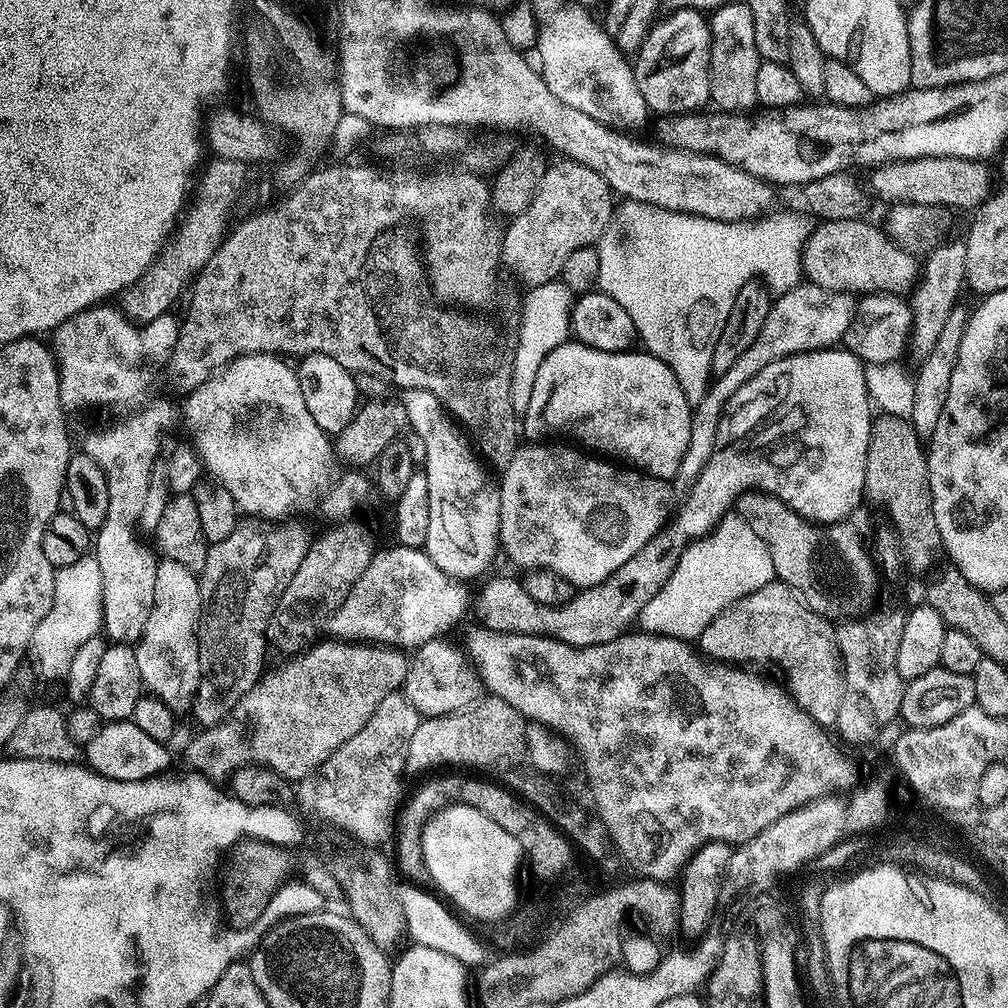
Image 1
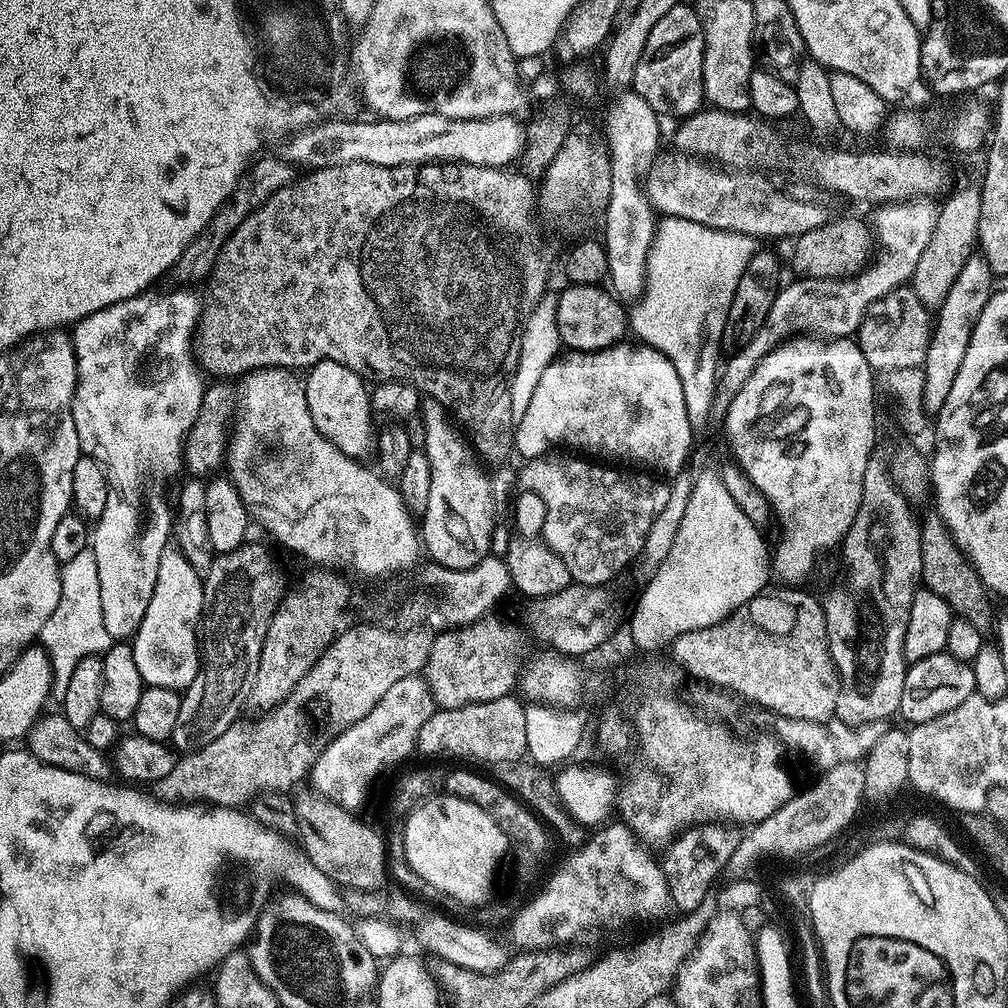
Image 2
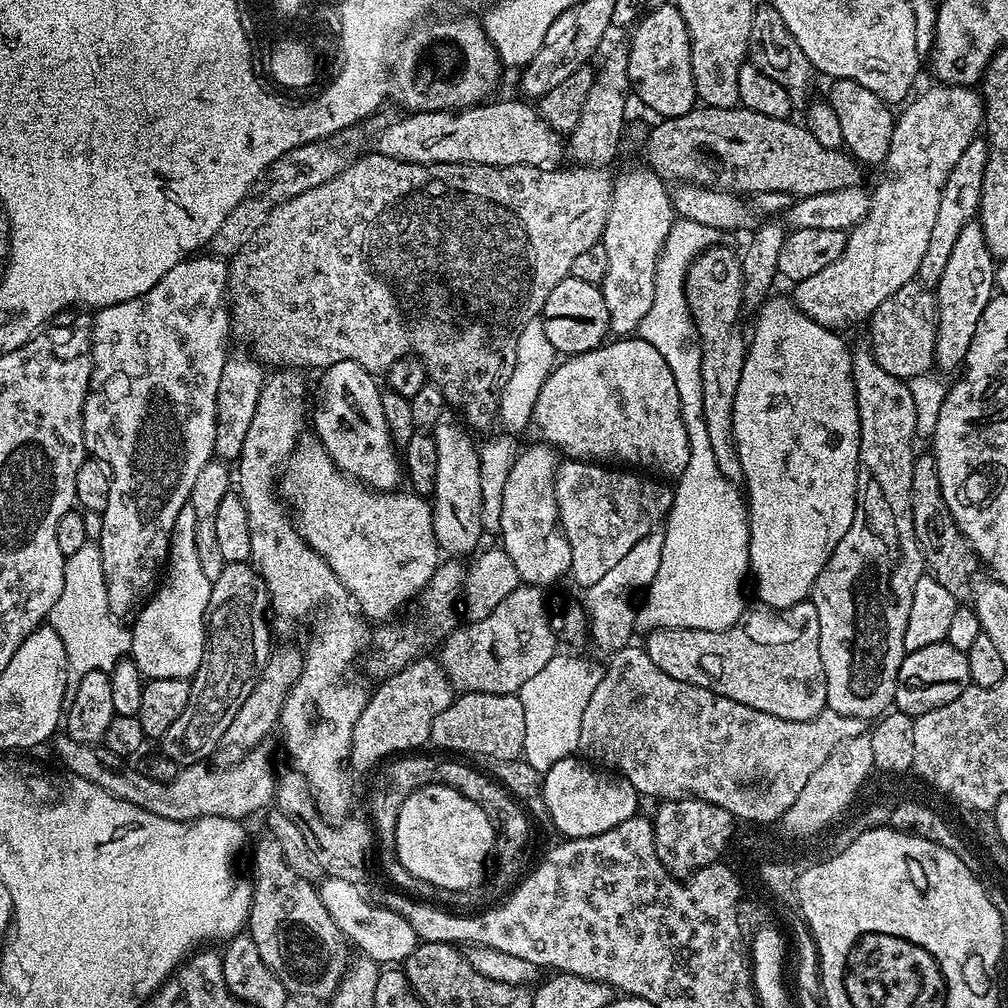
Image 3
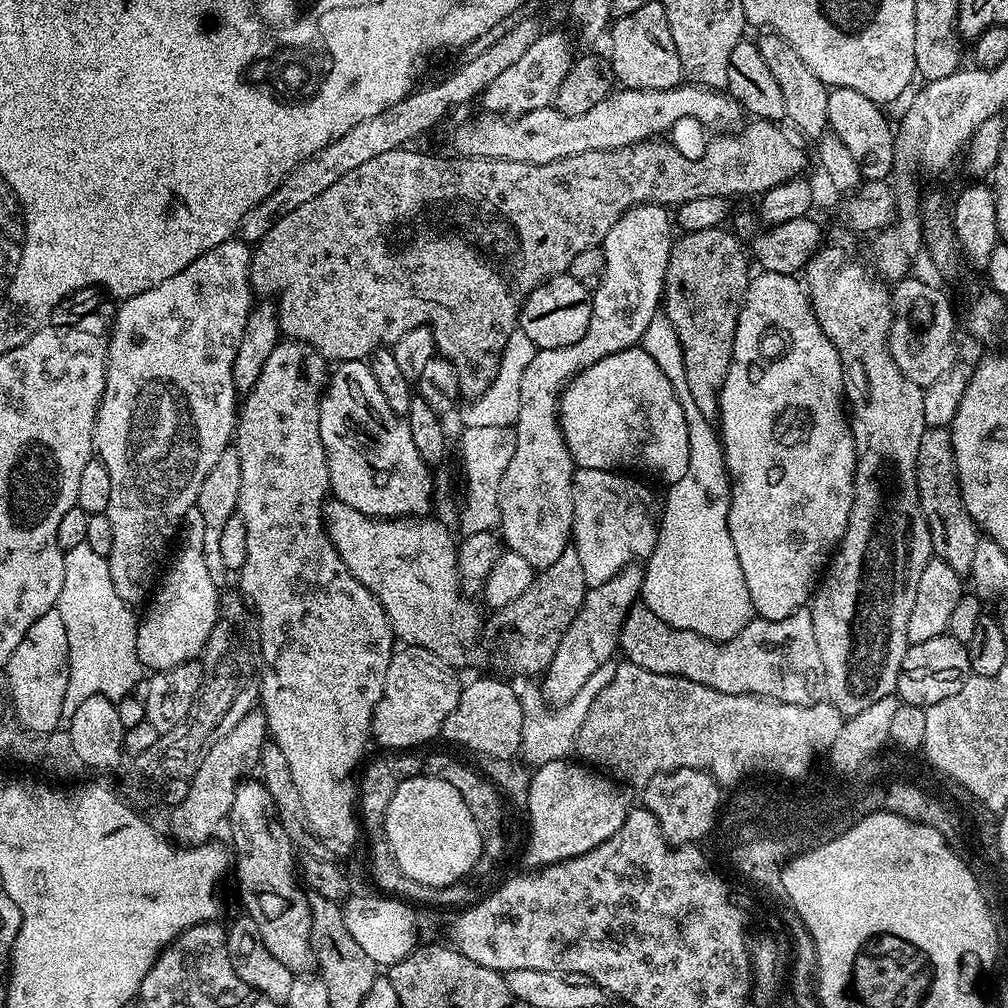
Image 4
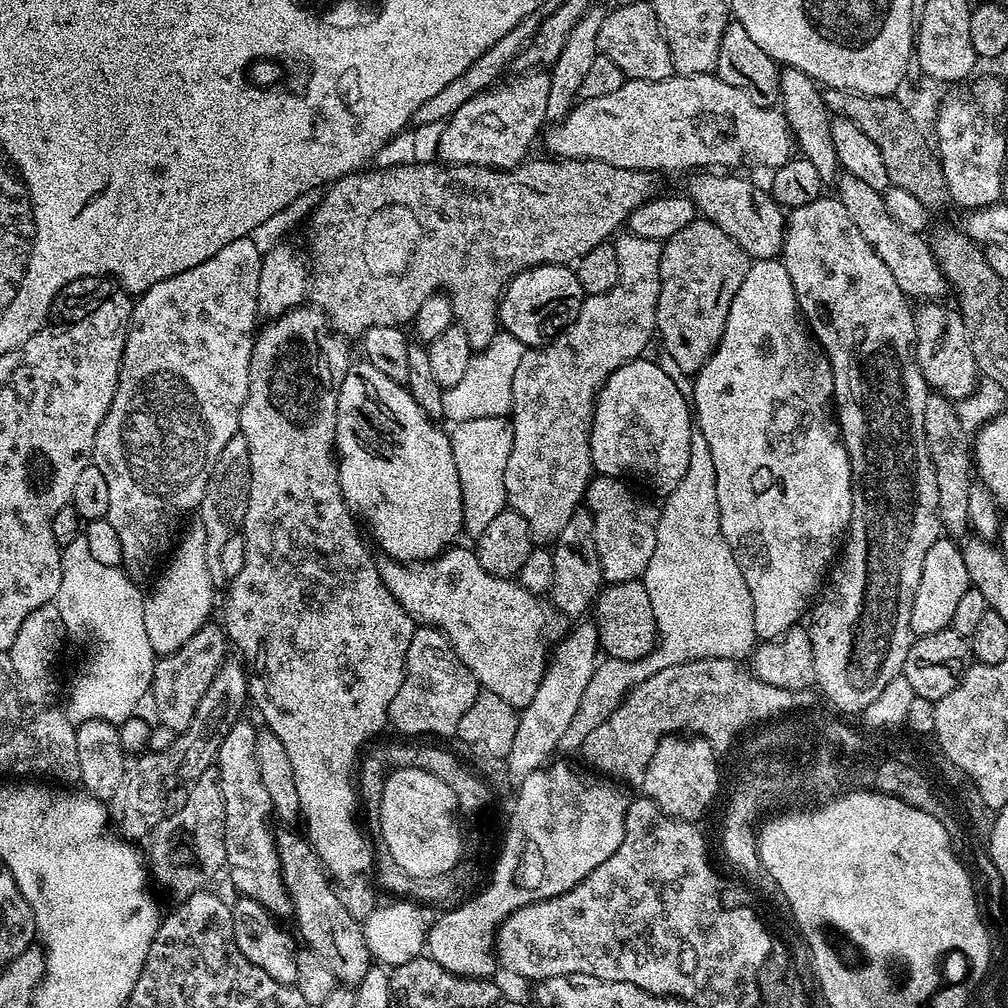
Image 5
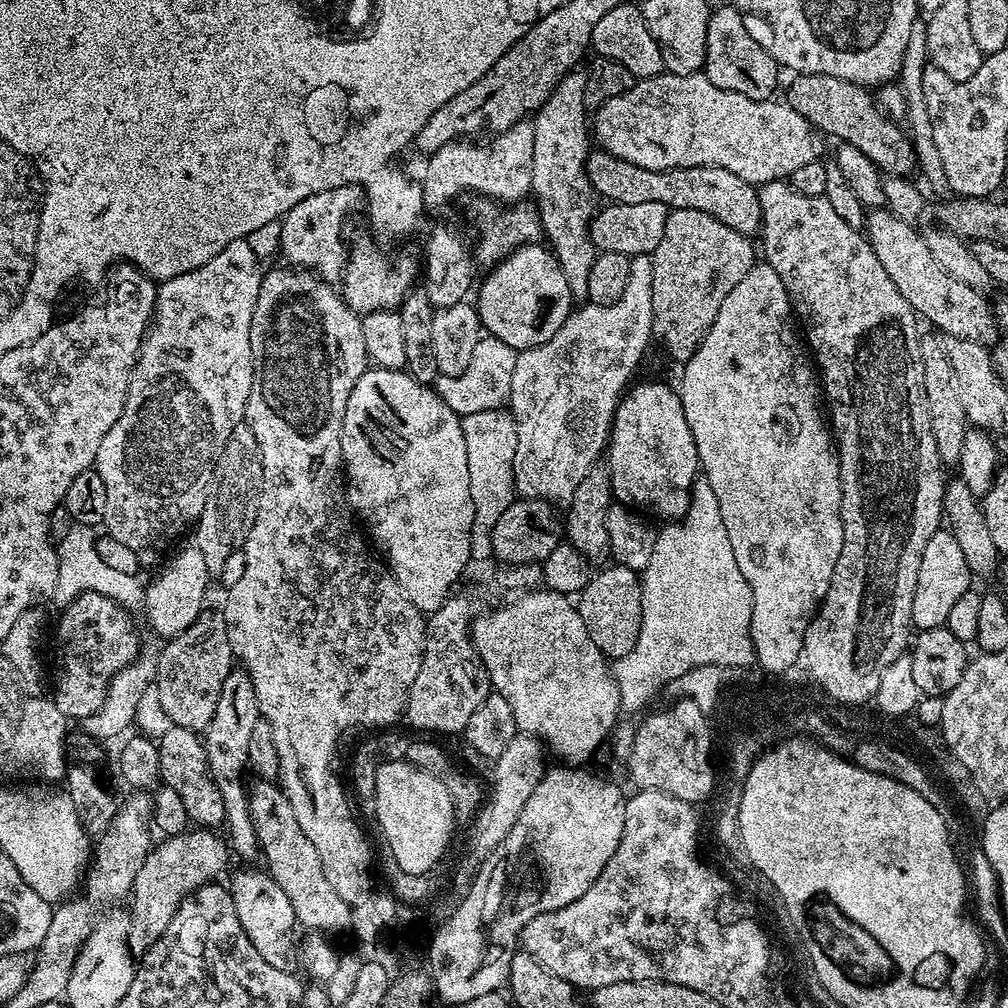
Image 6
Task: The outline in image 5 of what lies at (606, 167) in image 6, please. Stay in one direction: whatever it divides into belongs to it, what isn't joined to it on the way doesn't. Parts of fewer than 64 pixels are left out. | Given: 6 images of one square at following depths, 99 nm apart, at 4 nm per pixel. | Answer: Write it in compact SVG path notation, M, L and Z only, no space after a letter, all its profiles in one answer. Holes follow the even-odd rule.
M704 170L692 174L688 180L686 195L694 202L697 213L703 219L714 222L718 230L730 234L738 246L752 260L775 260L784 251L786 212L773 198L767 187L759 188L752 180L736 174L716 176L713 171Z

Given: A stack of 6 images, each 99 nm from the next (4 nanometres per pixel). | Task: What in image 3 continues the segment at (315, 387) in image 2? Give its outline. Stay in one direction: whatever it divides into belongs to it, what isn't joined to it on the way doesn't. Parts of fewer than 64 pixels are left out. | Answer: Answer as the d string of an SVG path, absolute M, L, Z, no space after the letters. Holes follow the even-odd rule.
M334 362L329 368L323 369L321 376L324 377L320 380L320 393L316 396L316 439L345 476L378 492L399 489L402 484L402 460L397 445L392 442L386 418L382 415L382 388L376 385L377 377L358 366L358 362Z

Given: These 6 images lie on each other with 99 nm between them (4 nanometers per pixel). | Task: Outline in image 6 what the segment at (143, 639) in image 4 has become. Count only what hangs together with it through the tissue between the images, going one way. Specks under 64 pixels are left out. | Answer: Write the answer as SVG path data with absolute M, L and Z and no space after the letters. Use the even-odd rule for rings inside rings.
M188 542L181 552L176 552L168 560L168 565L153 578L147 581L144 589L143 611L148 611L148 624L163 638L171 638L182 634L186 626L199 618L205 611L204 595L208 592L210 577L206 570L206 561L202 558L202 550L194 542Z

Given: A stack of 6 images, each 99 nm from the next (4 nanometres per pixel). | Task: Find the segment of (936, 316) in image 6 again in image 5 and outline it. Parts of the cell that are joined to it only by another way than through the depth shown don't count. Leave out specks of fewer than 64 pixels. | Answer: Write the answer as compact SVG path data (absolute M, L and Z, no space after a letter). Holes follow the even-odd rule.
M844 174L839 177L839 188L838 198L842 206L846 206L846 214L850 214L854 226L858 226L858 234L870 242L878 258L886 262L890 274L894 274L894 282L898 282L898 290L916 302L943 301L944 295L949 295L950 285L934 258L931 243L921 233L898 226L886 210L882 193L874 190L874 186L866 186L866 182L858 182L858 178Z

